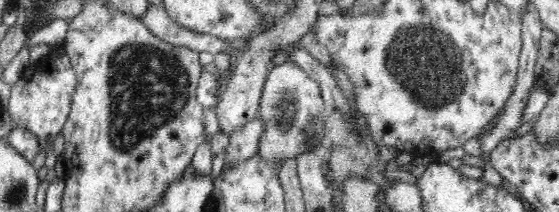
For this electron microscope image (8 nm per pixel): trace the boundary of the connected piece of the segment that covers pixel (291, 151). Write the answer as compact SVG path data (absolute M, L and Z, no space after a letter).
M294 61L283 62L281 66L270 66L268 71L258 110L258 117L264 123L258 153L278 172L280 162L288 158L296 159L306 150L302 132L304 128L308 128L310 118L323 118L328 113L328 109L322 99L318 82L310 78L310 75L306 74Z

